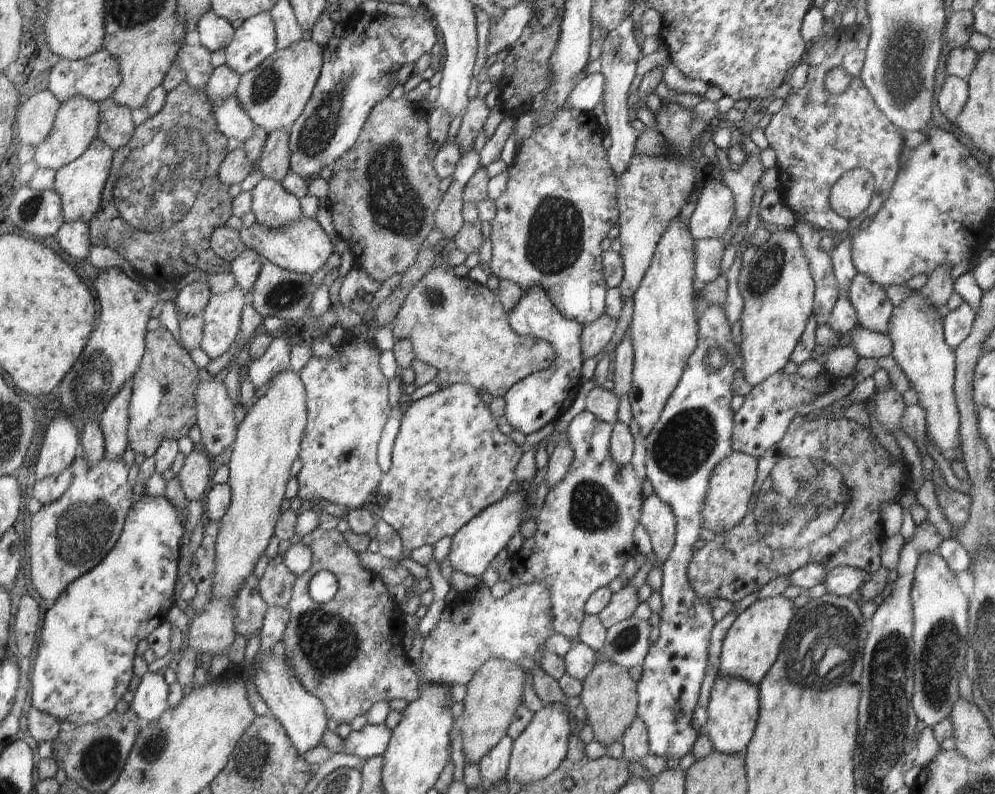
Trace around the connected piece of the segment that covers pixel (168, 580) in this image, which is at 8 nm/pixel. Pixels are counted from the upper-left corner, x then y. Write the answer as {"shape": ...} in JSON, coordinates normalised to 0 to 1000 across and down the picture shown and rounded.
{"shape":[[[142,623],[131,640],[115,690],[95,713],[67,738],[44,773],[38,822],[31,849],[32,890],[51,899],[59,909],[93,911],[116,894],[134,853],[133,831],[141,806],[168,780],[177,766],[175,734],[184,700],[183,675],[189,642],[177,640],[166,625]]]}

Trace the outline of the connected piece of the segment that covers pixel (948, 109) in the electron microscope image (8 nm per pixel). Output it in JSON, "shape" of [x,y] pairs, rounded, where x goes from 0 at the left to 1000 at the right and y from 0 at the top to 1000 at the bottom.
{"shape":[[[959,94],[951,96],[947,112],[943,116],[941,131],[955,155],[959,156],[961,147],[967,141],[973,120],[974,108],[971,101]]]}

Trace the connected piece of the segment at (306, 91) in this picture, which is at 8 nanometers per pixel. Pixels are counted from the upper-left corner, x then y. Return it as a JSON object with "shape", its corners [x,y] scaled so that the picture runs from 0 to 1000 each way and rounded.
{"shape":[[[313,48],[277,62],[259,83],[243,92],[236,122],[249,149],[268,166],[289,162],[308,134],[325,82],[325,60]]]}

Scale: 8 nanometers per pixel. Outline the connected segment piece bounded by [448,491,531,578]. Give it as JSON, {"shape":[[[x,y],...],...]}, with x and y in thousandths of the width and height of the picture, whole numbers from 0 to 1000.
{"shape":[[[523,618],[511,620],[470,656],[454,679],[450,703],[455,718],[482,728],[492,708],[501,700],[501,695],[507,693],[511,680],[522,669],[525,647],[534,637],[533,630],[533,626],[528,628]]]}

